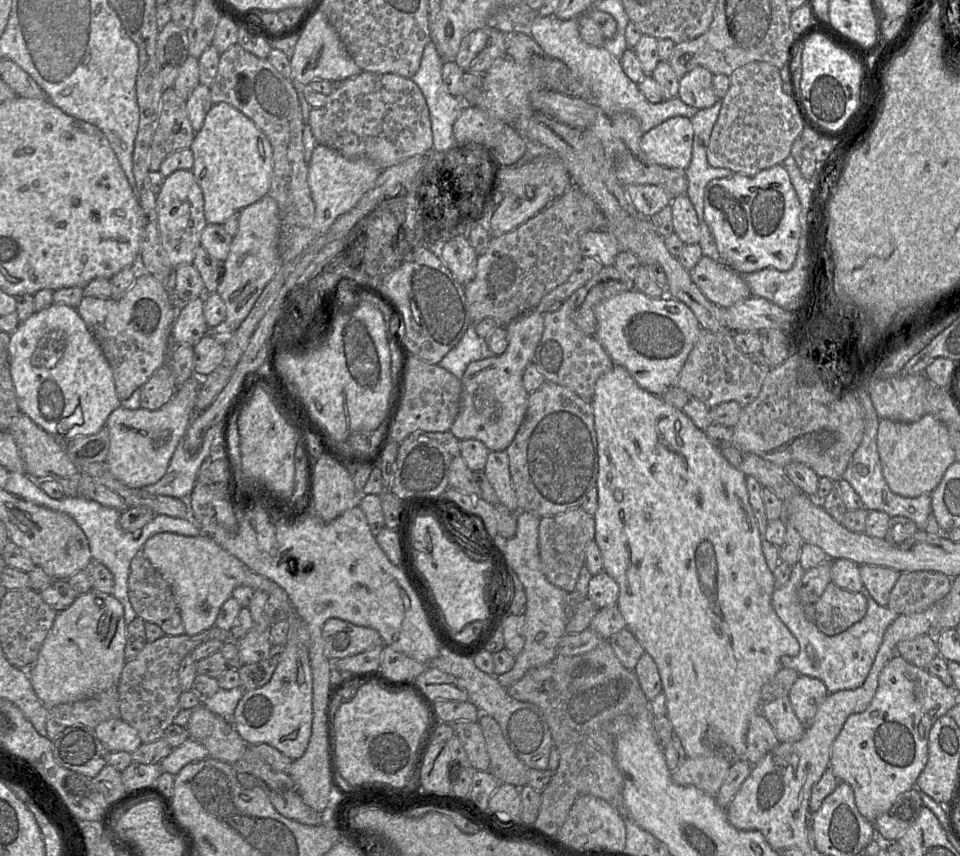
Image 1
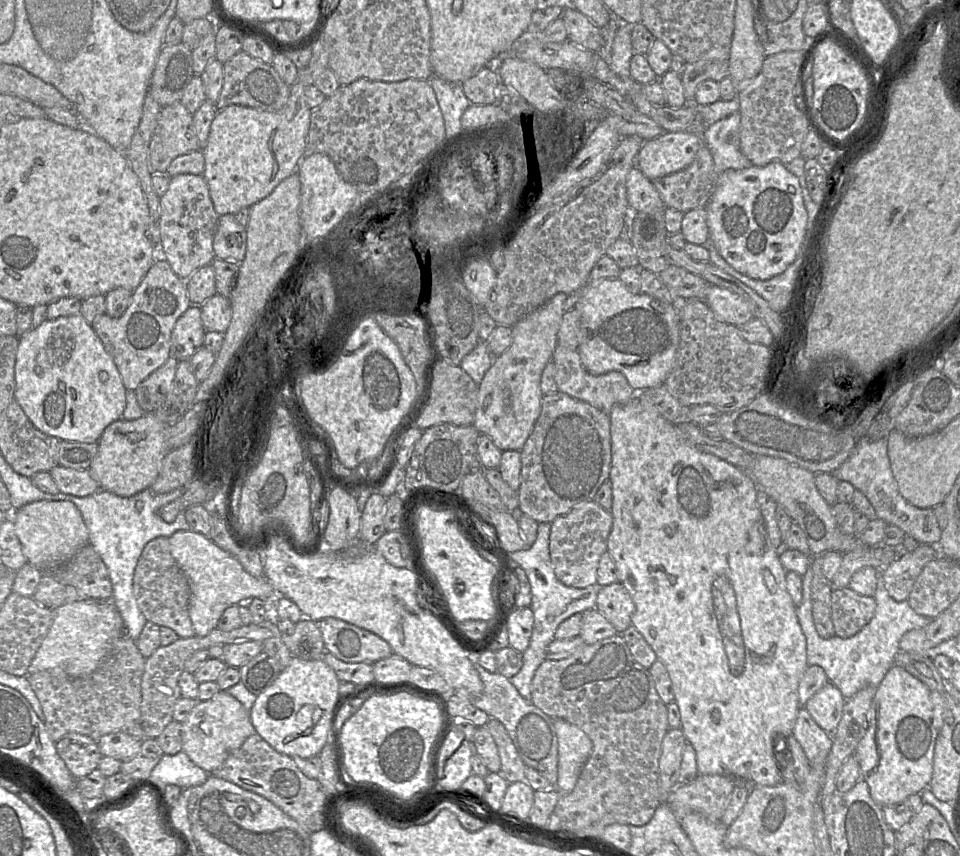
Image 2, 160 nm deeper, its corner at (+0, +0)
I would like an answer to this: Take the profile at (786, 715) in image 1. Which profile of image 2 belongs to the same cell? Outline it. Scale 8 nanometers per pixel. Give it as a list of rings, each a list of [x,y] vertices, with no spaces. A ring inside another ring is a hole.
[[[804,707],[798,710],[792,735],[803,749],[811,767],[824,769],[832,747],[832,736],[817,725]]]

